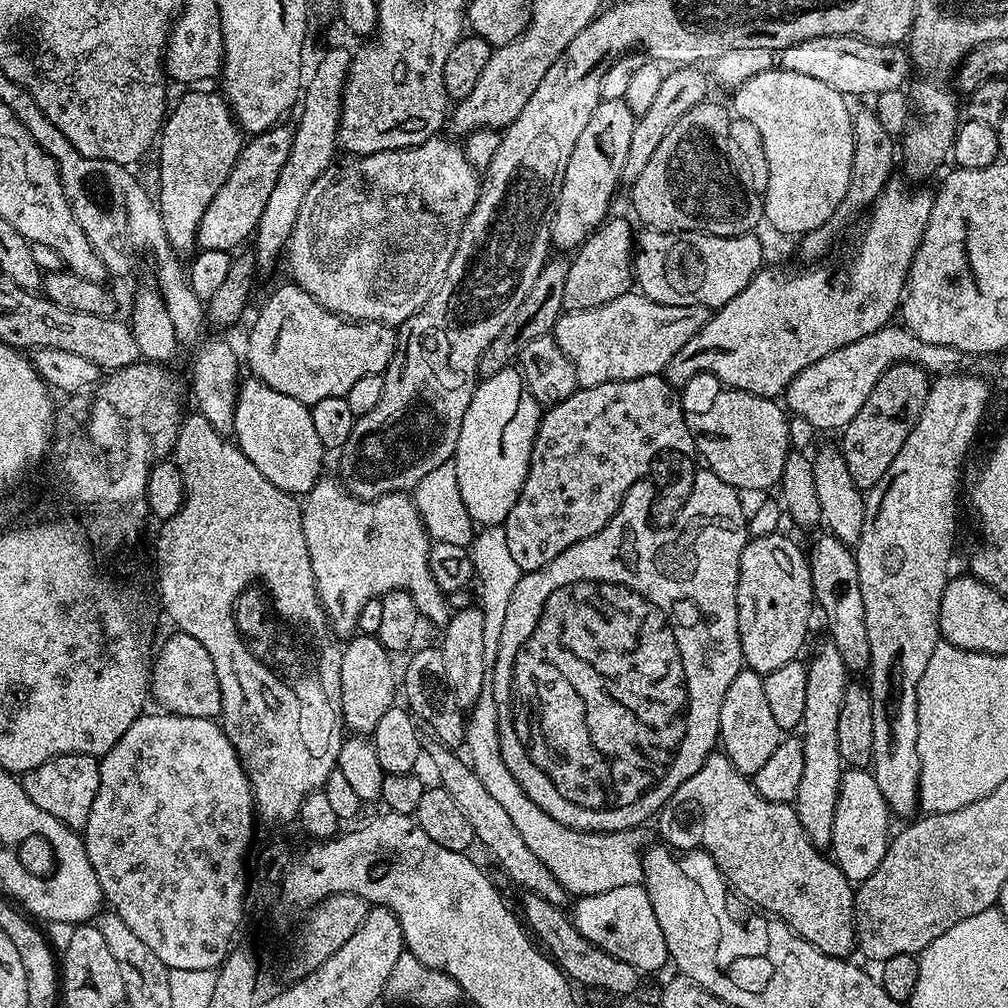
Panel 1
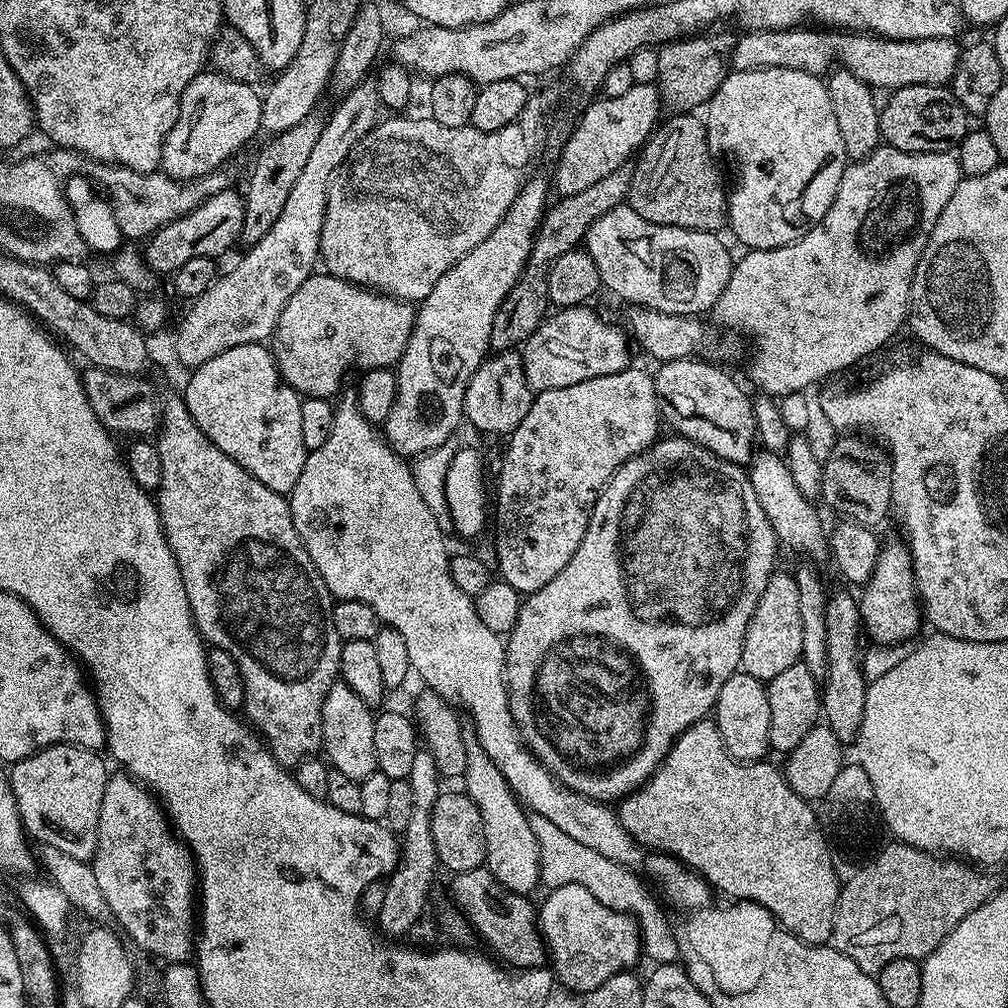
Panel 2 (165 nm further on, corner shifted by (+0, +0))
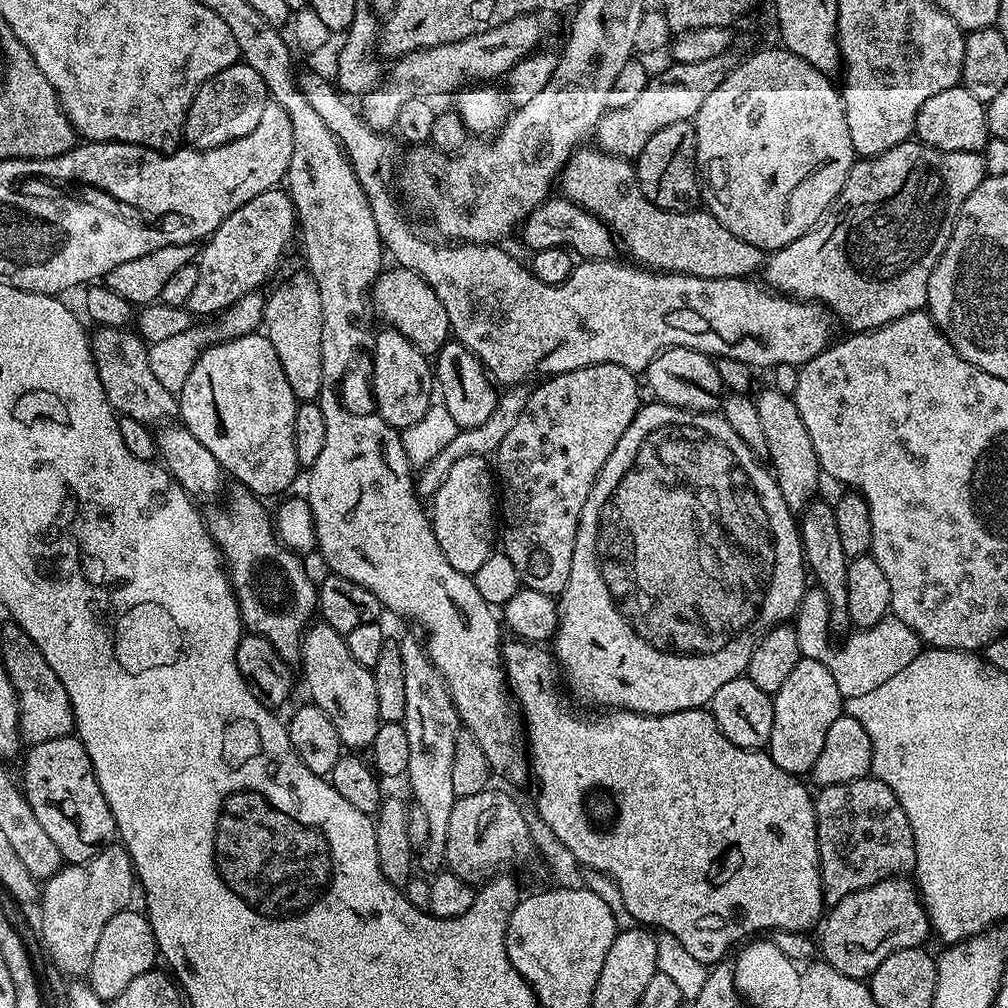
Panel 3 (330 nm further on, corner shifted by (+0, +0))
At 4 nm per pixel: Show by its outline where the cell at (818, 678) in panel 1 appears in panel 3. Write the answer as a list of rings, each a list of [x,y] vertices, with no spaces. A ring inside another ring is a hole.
[[[773,386],[758,392],[754,399],[758,406],[758,419],[762,421],[762,430],[766,434],[767,463],[778,482],[778,490],[782,490],[782,498],[786,498],[786,506],[790,506],[793,514],[803,513],[804,507],[817,495],[816,487],[822,481],[814,442],[810,442],[810,433],[806,431],[802,414],[798,414],[798,406],[791,395],[780,393]]]

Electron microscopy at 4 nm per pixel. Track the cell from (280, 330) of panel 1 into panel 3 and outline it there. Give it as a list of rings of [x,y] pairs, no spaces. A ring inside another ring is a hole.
[[[399,266],[381,271],[372,283],[370,304],[375,315],[385,321],[387,327],[401,332],[423,356],[435,357],[440,347],[449,343],[452,327],[450,318],[446,318],[446,306],[442,306],[442,298],[430,290],[430,286],[414,270],[406,270]]]

